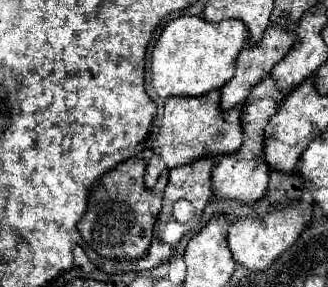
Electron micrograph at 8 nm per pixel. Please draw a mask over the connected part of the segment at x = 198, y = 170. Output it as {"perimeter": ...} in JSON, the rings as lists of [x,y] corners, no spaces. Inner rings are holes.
{"perimeter":[[[199,161],[199,165],[183,165],[169,171],[169,183],[163,193],[163,209],[161,213],[171,213],[173,203],[177,199],[187,199],[195,205],[197,215],[203,213],[209,203],[209,173],[213,169],[213,161]]]}

